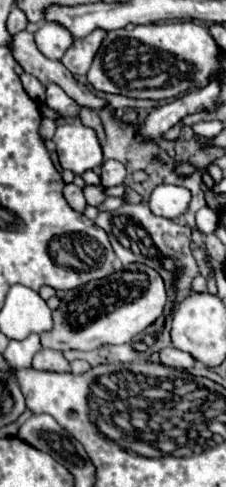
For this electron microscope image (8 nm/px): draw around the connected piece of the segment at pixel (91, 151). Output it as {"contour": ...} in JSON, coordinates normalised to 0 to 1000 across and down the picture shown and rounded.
{"contour":[[[283,253],[248,261],[230,281],[274,347],[354,359],[451,335],[451,306],[425,273],[363,253]]]}

